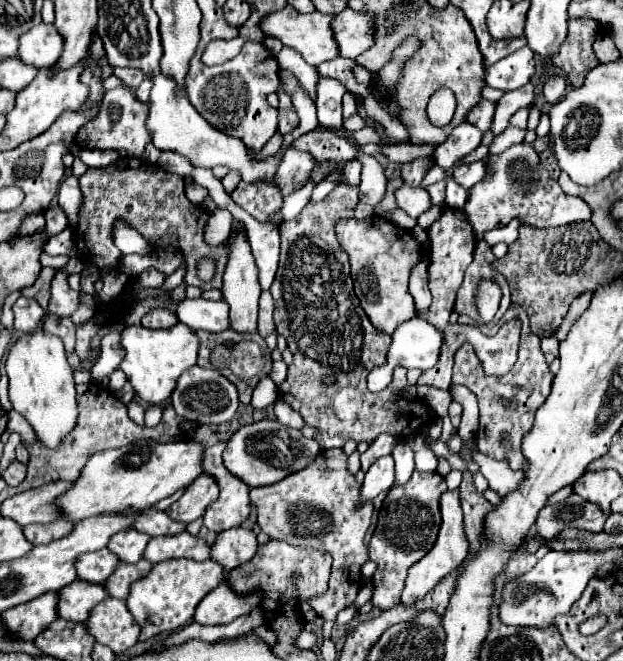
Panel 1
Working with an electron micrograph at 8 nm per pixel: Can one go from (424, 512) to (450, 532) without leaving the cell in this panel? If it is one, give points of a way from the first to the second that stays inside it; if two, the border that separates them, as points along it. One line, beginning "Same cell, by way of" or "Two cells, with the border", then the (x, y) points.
Two cells, with the border (401, 595), (411, 565), (414, 565), (419, 559), (427, 555), (435, 544), (442, 523), (440, 498), (448, 490)

